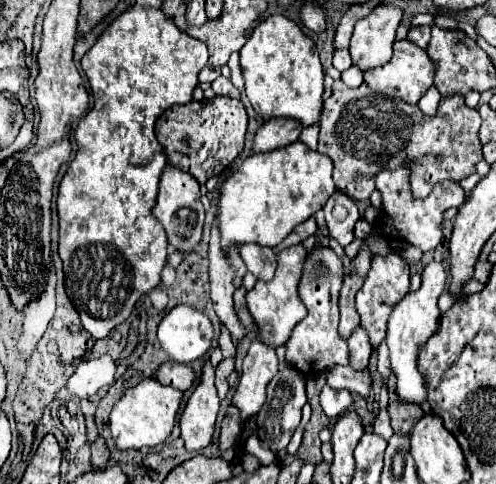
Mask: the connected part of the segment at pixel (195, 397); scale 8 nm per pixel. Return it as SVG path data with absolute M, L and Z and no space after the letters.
M207 360L201 370L201 382L189 396L181 414L181 438L185 440L185 448L189 452L197 452L209 446L215 430L219 402L221 400L215 390L215 370Z

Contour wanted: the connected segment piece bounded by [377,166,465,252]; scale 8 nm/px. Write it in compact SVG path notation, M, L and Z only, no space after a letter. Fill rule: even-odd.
M397 168L397 170L383 170L377 174L379 180L379 192L383 194L383 214L379 218L379 230L385 234L385 238L399 238L407 240L413 246L421 248L423 252L433 250L441 242L441 218L443 212L451 206L461 206L465 202L465 192L461 190L459 182L439 182L431 190L431 194L423 200L411 198L409 190L409 170Z

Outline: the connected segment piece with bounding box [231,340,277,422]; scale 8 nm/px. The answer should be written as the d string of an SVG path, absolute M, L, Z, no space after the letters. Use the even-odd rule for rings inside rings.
M253 340L249 356L244 358L242 370L231 406L239 408L241 420L245 422L247 418L255 416L265 402L267 384L277 372L275 350L259 340Z

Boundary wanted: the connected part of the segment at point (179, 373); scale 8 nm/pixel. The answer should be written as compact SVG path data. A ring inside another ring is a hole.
M165 362L159 366L155 378L163 384L163 386L173 386L181 392L189 390L193 384L193 370L187 364L179 364L179 362Z

